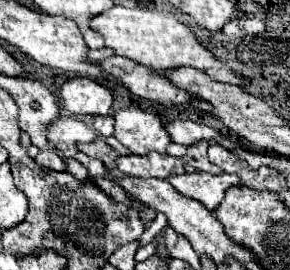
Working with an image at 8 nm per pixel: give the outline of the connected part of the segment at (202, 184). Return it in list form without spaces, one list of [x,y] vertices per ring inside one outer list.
[[[194,172],[182,176],[170,176],[168,182],[188,198],[202,202],[208,210],[214,210],[222,198],[226,188],[240,186],[240,178],[236,174],[208,174],[208,172]]]

